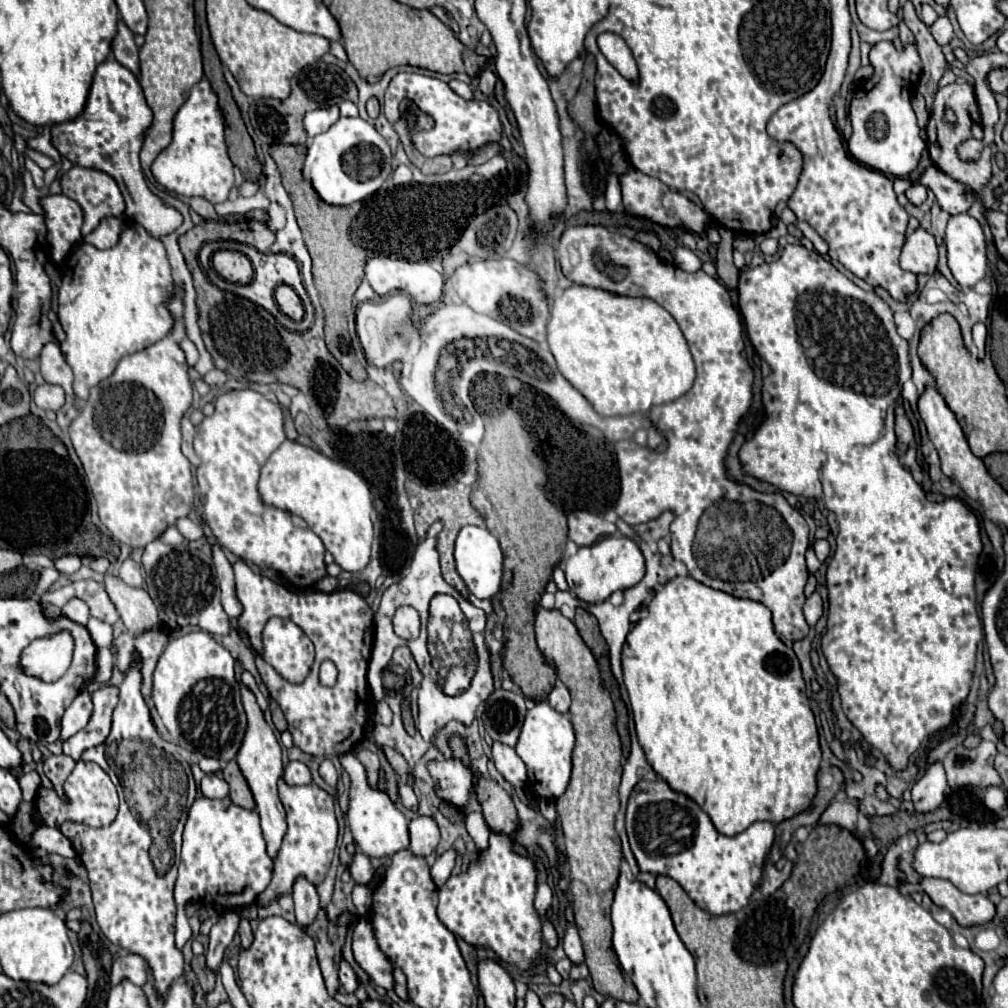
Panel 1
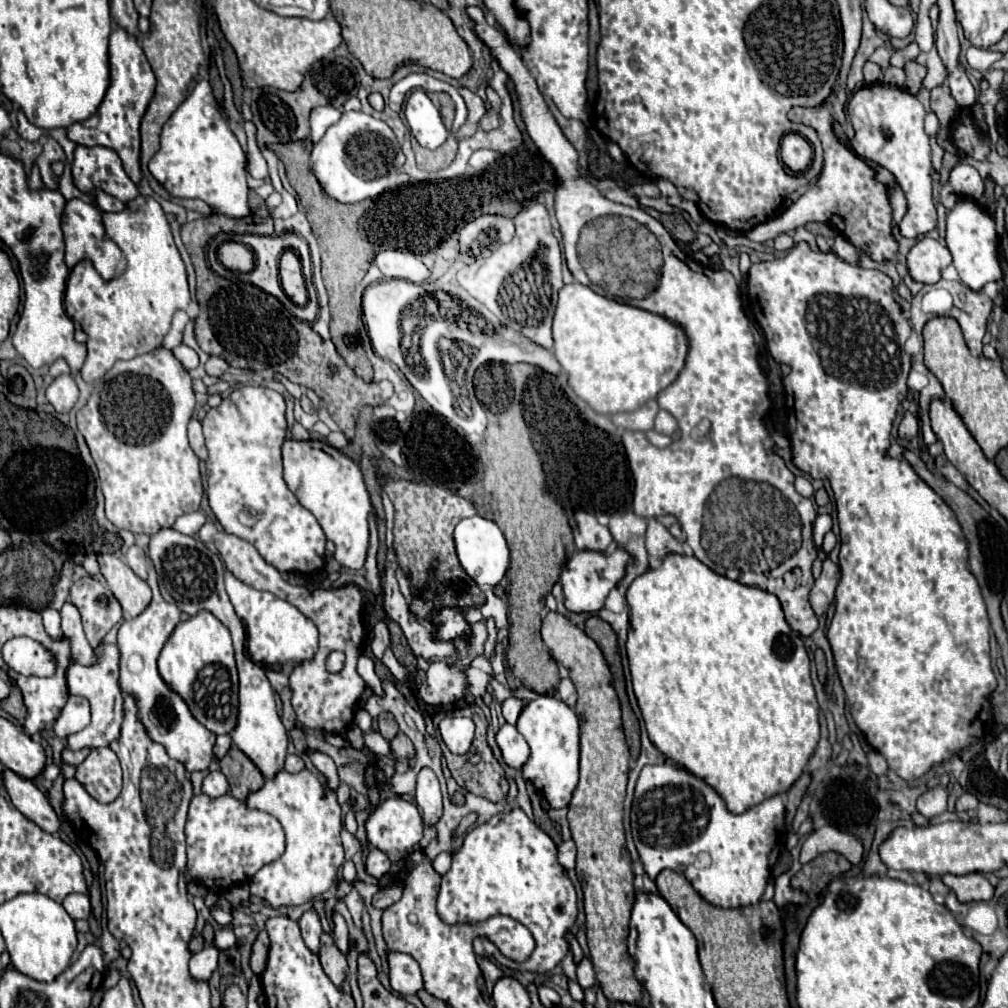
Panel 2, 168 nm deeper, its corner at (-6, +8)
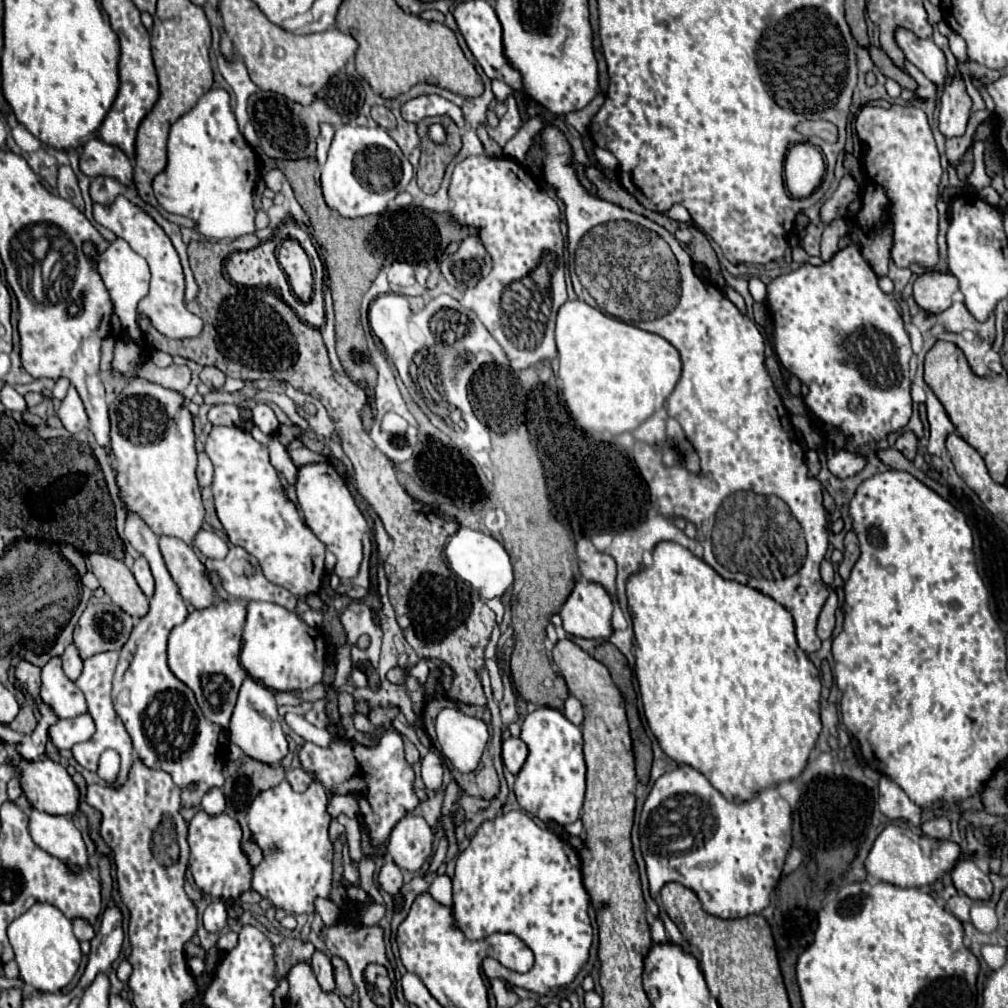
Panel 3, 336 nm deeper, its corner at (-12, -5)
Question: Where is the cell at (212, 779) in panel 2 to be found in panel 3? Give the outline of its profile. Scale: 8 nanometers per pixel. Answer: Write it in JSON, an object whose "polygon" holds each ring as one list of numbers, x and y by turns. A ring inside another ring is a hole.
{"polygon":[[211,788,211,790,203,796,203,800,201,800,201,808,203,808,207,814,211,814,211,816,221,814,221,812,225,810,223,790,221,790,221,788]]}

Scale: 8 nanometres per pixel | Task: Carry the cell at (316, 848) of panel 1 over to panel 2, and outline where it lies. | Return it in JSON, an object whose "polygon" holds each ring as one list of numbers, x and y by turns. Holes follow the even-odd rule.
{"polygon":[[281,769,275,777,267,779,257,793,251,793,245,803,251,809,277,817,279,823,283,823,287,837,285,853,251,877,251,893,269,901,271,907,303,905,323,895,333,885,337,869,343,863,343,847,339,839,341,807,337,803,337,795,329,791,319,775,309,769,295,775]]}

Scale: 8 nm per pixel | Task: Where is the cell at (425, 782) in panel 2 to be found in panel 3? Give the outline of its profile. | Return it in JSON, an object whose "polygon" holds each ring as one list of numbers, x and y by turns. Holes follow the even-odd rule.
{"polygon":[[429,752,423,760,421,760,421,776,423,782,427,786,427,790,435,792,441,788,441,776,443,776,443,768,441,768,441,758,435,752]]}

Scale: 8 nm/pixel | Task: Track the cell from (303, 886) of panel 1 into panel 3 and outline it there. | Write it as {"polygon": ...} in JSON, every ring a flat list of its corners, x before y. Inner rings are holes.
{"polygon":[[315,950,313,958,311,958,311,966,313,966,313,972,315,972,319,984,323,986,323,990,333,990,333,986,335,986,333,966,331,966,331,960,321,950]]}

